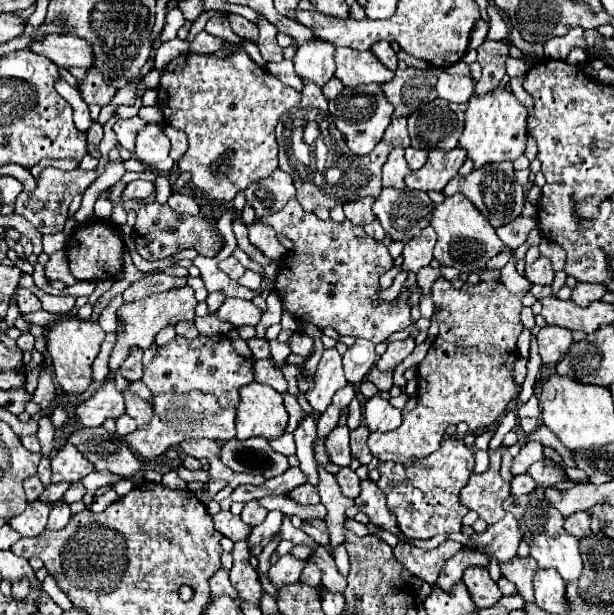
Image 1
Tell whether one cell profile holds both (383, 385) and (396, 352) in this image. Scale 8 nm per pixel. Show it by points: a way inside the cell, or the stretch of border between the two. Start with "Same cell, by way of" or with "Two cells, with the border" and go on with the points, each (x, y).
Two cells, with the border (375, 366), (378, 366), (378, 369), (381, 369), (382, 371), (394, 370)

